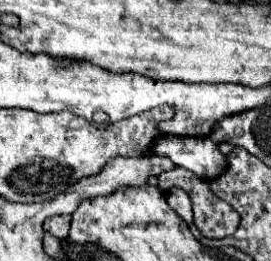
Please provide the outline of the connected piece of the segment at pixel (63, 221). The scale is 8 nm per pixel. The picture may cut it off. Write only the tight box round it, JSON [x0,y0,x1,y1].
[44,215,70,239]

